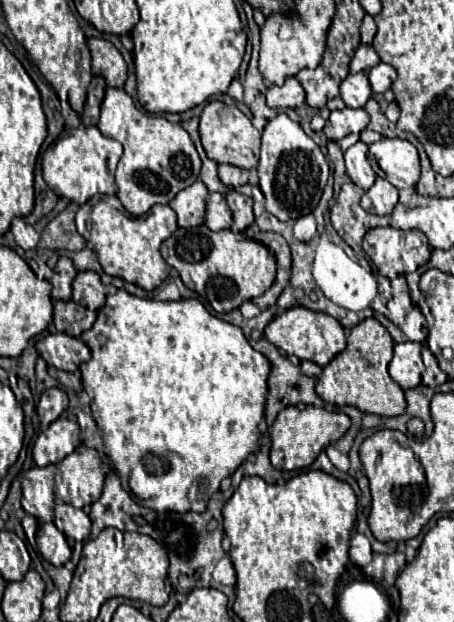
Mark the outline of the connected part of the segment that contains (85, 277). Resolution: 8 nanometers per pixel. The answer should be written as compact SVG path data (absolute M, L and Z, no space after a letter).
M93 271L77 273L73 281L73 301L91 311L97 311L105 305L105 287L101 285L97 273Z

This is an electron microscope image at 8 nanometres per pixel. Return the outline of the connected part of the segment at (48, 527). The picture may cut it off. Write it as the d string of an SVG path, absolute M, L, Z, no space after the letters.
M41 523L37 531L37 547L41 555L53 563L55 567L61 567L71 557L71 547L67 545L67 539L61 531L57 531L55 523Z

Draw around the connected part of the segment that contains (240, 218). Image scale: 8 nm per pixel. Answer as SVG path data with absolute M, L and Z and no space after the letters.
M229 189L225 199L227 199L233 215L231 230L235 233L245 231L255 221L253 209L251 209L253 207L251 197L247 197L243 193L237 193L235 189Z

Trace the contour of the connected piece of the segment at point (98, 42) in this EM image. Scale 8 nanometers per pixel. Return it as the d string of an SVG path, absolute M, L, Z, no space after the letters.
M101 37L87 39L87 47L91 51L91 67L93 75L105 77L109 87L123 87L127 79L127 65L115 45Z

